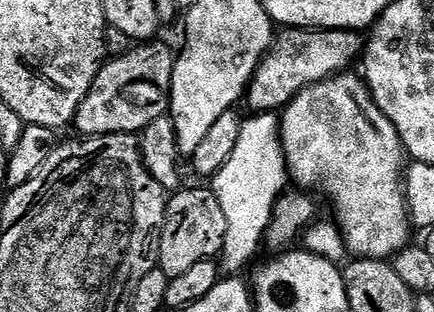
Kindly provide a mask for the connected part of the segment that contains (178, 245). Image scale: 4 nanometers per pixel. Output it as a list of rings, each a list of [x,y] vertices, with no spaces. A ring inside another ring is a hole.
[[[207,186],[204,187],[188,187],[185,191],[180,191],[175,196],[174,194],[168,200],[168,216],[164,219],[164,228],[160,234],[160,261],[159,266],[162,269],[162,273],[166,273],[169,279],[179,277],[180,274],[186,273],[193,265],[198,265],[201,261],[207,259],[216,259],[220,254],[222,245],[226,241],[226,217],[222,214],[222,205],[218,205],[218,197]]]

